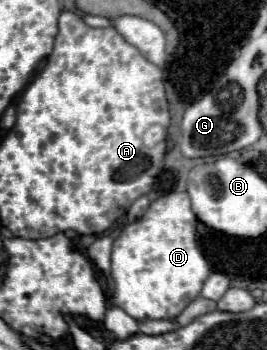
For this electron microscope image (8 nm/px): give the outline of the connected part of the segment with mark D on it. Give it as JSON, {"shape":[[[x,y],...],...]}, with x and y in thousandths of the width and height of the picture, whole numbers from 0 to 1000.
{"shape":[[[633,549],[558,583],[536,623],[468,646],[416,714],[416,794],[423,794],[423,874],[461,880],[506,914],[551,909],[655,909],[730,846],[745,846],[760,806],[790,783],[790,760],[764,731],[738,666],[738,617],[715,600],[700,549]]]}

